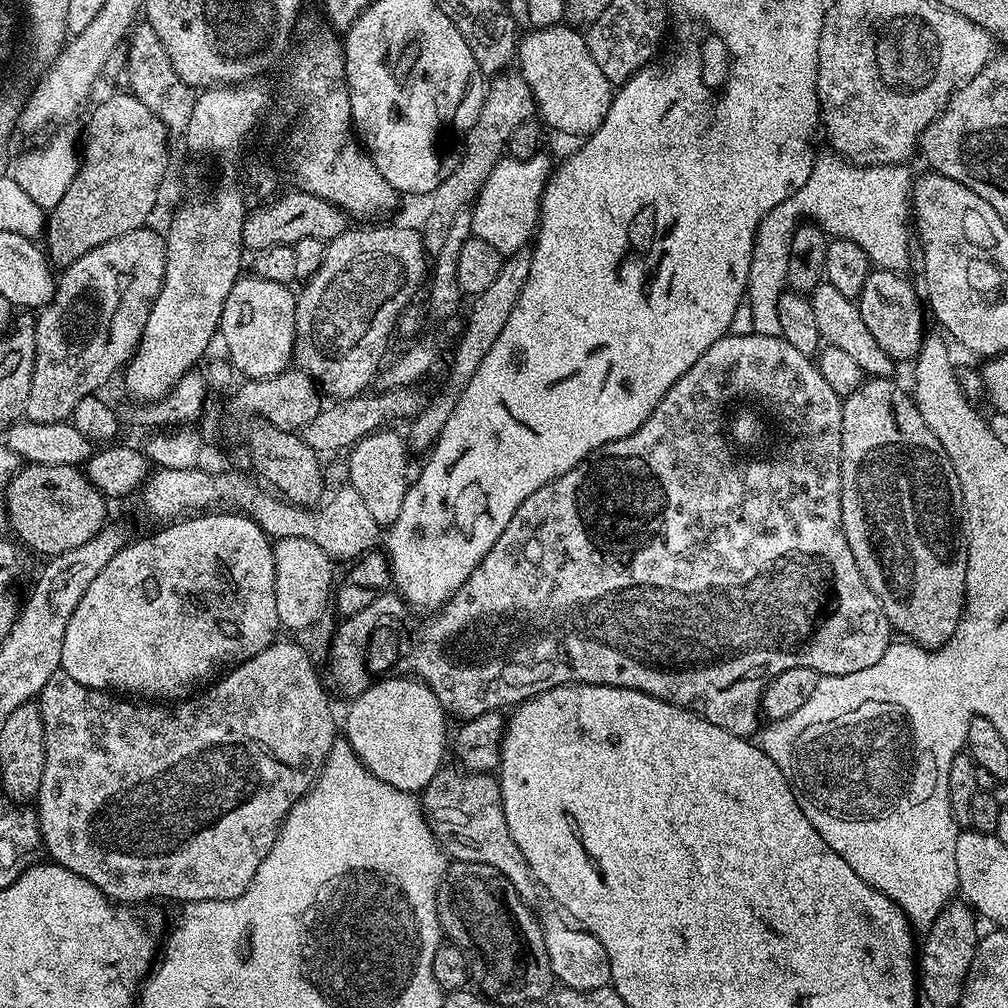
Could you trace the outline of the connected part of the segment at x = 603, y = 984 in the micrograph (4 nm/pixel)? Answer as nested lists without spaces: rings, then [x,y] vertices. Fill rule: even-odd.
[[[551,907],[544,913],[541,911],[538,919],[546,942],[546,954],[550,954],[550,970],[553,977],[563,987],[573,988],[579,992],[609,987],[612,982],[610,958],[606,954],[606,950],[602,950],[602,942],[598,942],[598,938],[594,938],[594,934],[586,931],[563,908]]]

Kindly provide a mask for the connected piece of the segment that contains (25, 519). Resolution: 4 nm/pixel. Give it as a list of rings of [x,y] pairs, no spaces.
[[[25,463],[12,473],[2,500],[8,511],[8,524],[16,531],[15,539],[25,549],[41,552],[44,558],[74,550],[74,546],[82,546],[82,542],[90,542],[109,519],[109,501],[79,467]]]

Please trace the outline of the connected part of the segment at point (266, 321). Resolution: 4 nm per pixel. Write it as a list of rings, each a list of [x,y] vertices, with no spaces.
[[[255,274],[241,275],[234,282],[230,294],[224,299],[224,309],[218,329],[219,339],[224,339],[226,356],[250,380],[265,380],[289,371],[296,350],[296,298],[297,293],[286,284],[270,282]]]

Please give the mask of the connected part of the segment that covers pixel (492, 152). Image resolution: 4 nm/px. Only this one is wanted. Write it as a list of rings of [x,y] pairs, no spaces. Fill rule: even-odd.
[[[519,71],[498,72],[487,81],[478,122],[474,122],[474,126],[464,138],[460,161],[454,166],[451,174],[430,194],[429,200],[432,201],[428,204],[428,213],[424,216],[424,228],[422,227],[425,253],[435,254],[440,249],[454,214],[458,214],[458,210],[469,207],[475,201],[486,178],[490,178],[494,166],[505,155],[510,134],[514,134],[514,130],[522,126],[522,122],[533,119],[535,112],[536,103],[532,91],[530,86],[526,86],[526,78],[522,78]]]

